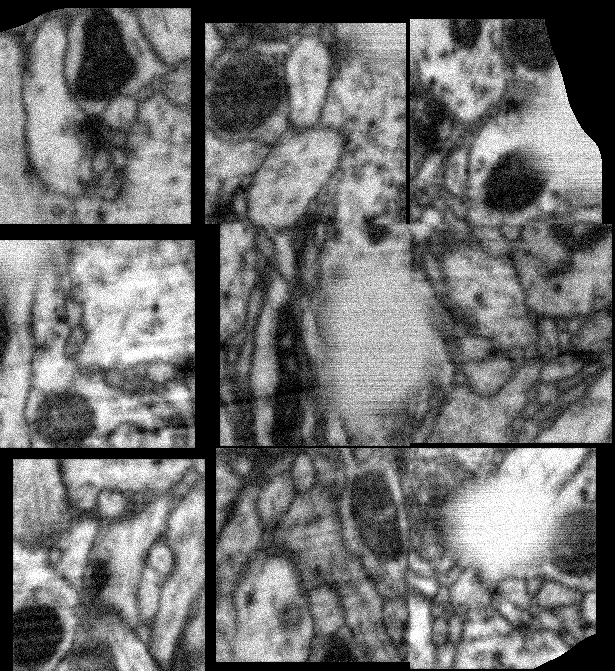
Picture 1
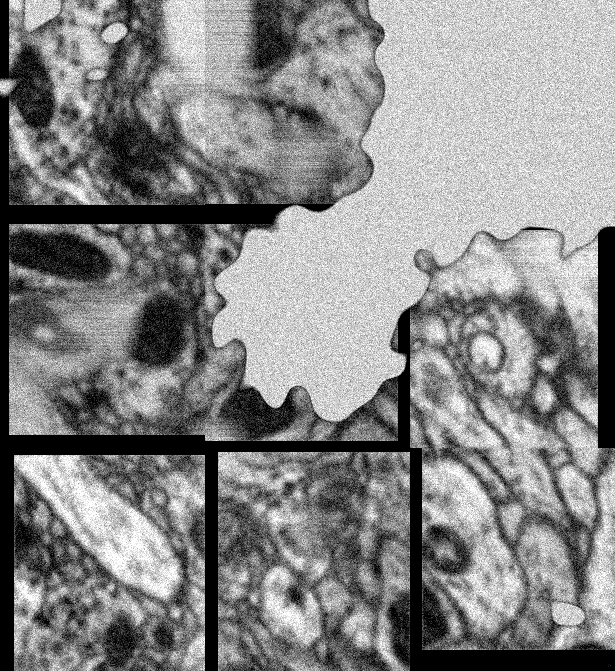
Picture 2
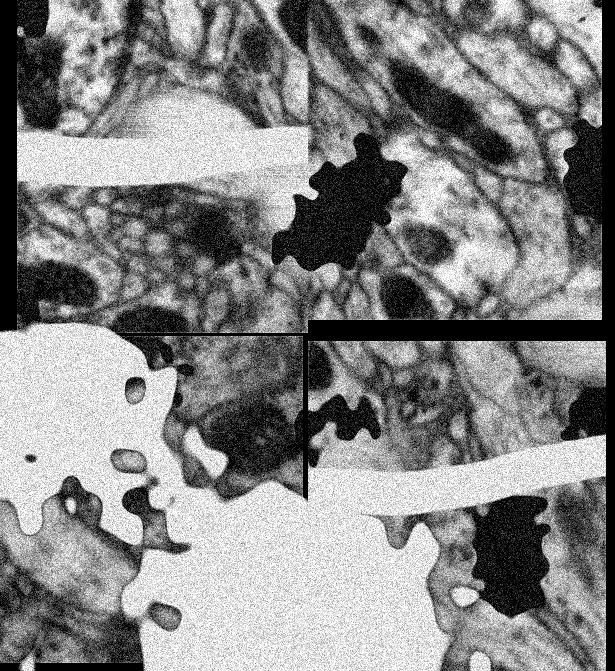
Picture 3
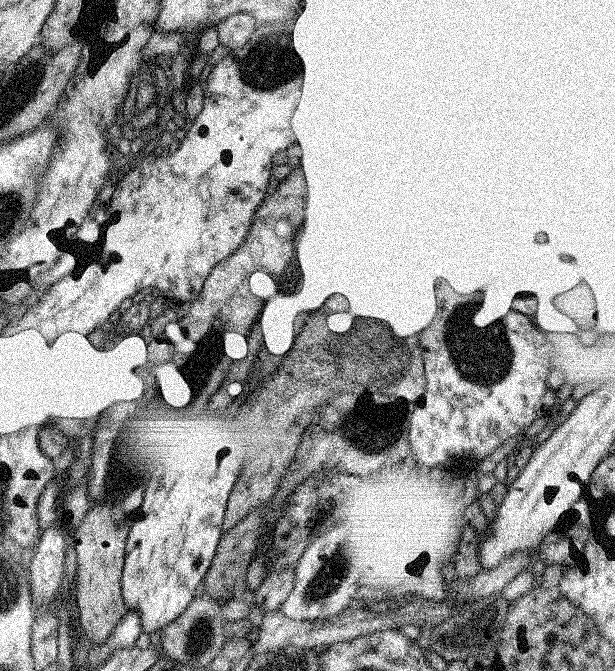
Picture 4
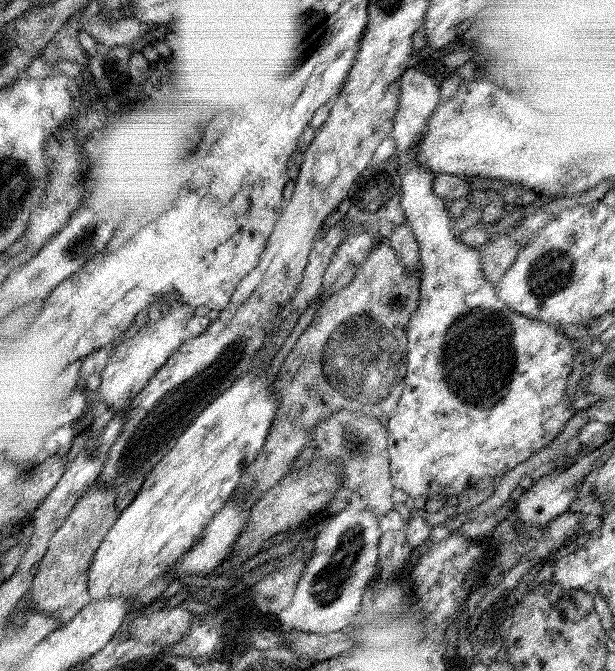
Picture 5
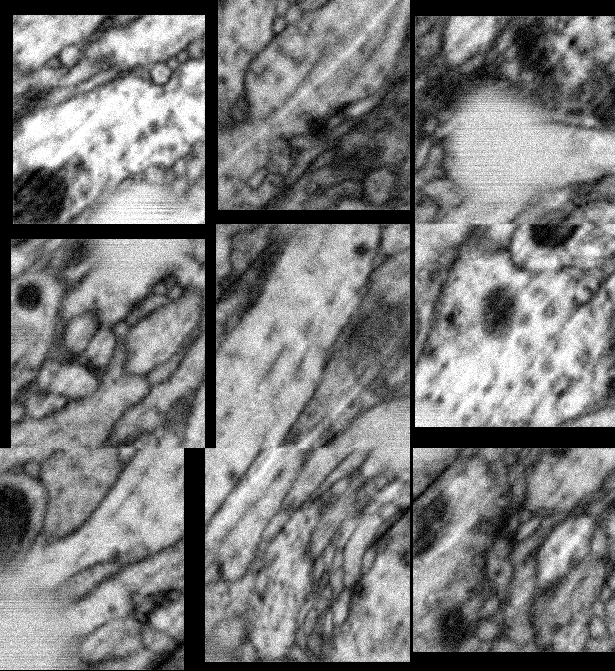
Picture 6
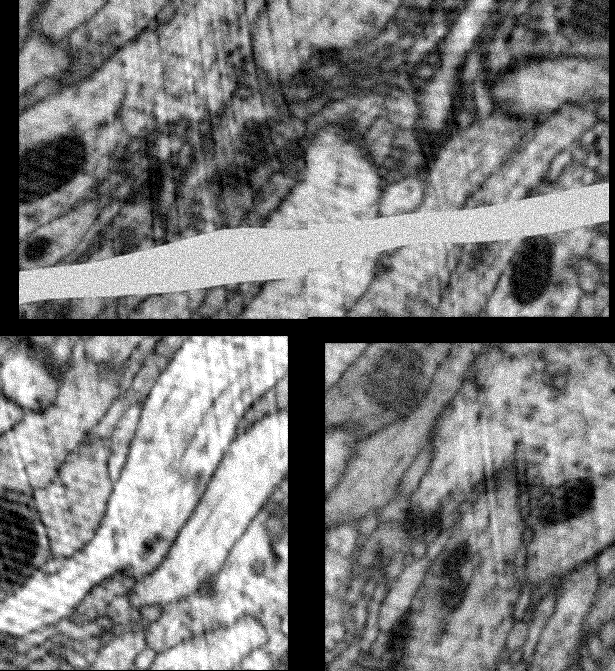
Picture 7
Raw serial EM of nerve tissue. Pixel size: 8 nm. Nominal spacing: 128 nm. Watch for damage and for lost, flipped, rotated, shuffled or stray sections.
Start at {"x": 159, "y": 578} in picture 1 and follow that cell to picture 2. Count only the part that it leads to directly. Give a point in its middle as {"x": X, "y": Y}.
{"x": 574, "y": 488}

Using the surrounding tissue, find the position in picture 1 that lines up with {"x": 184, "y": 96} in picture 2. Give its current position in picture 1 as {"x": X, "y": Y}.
{"x": 341, "y": 109}

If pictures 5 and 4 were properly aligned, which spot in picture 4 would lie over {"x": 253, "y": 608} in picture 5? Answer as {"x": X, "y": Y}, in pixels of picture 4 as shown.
{"x": 263, "y": 604}

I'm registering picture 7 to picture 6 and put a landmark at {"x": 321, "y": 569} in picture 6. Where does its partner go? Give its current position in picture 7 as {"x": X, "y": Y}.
{"x": 345, "y": 623}

